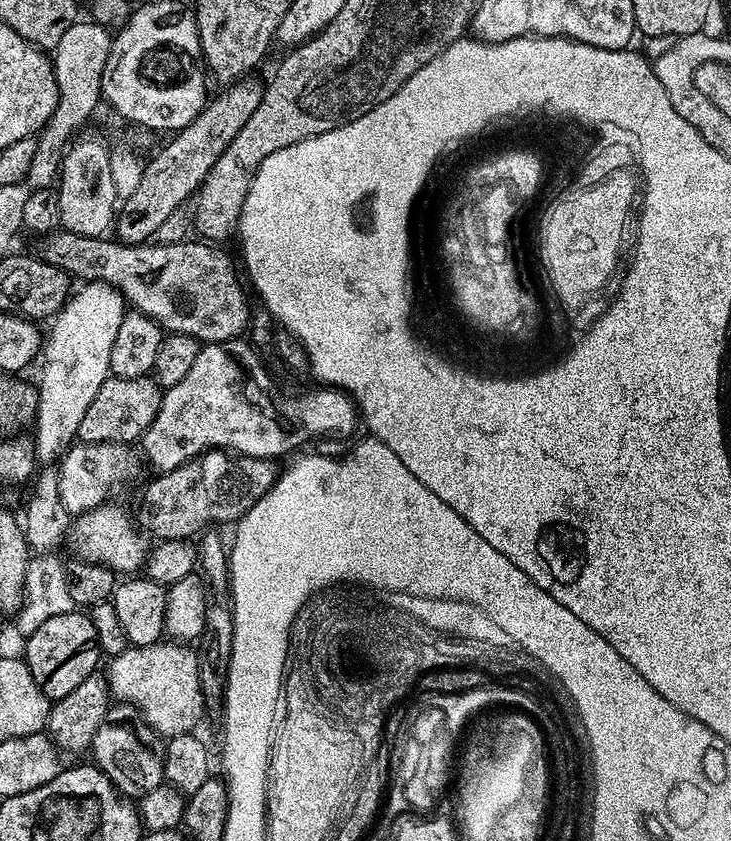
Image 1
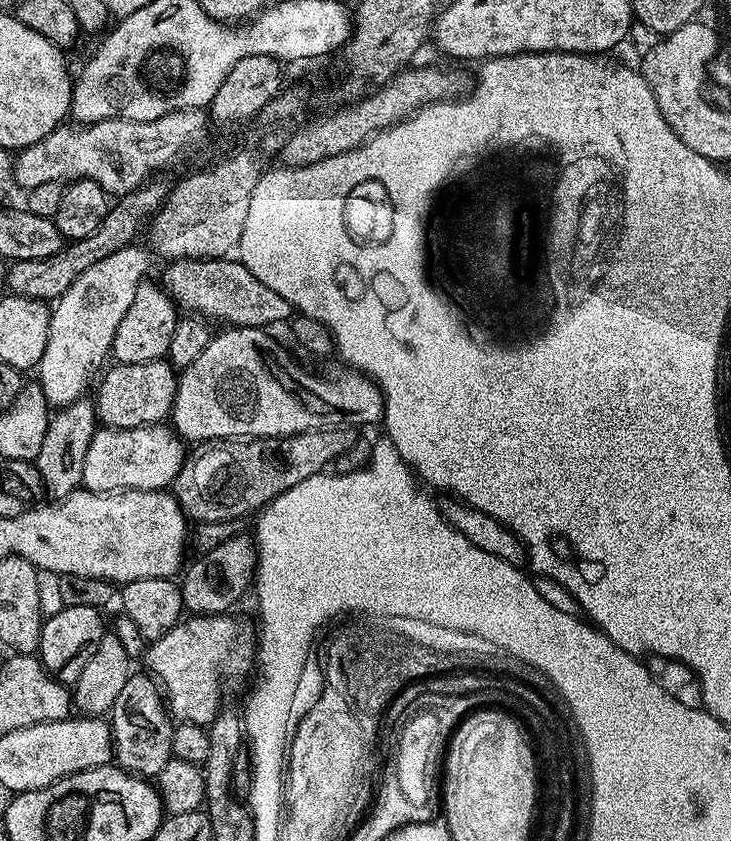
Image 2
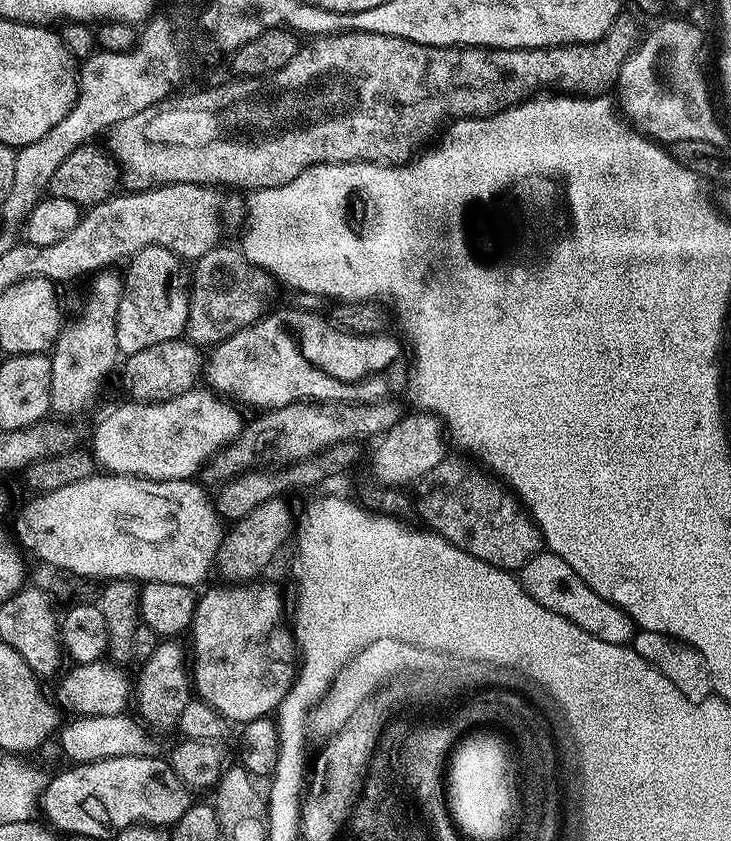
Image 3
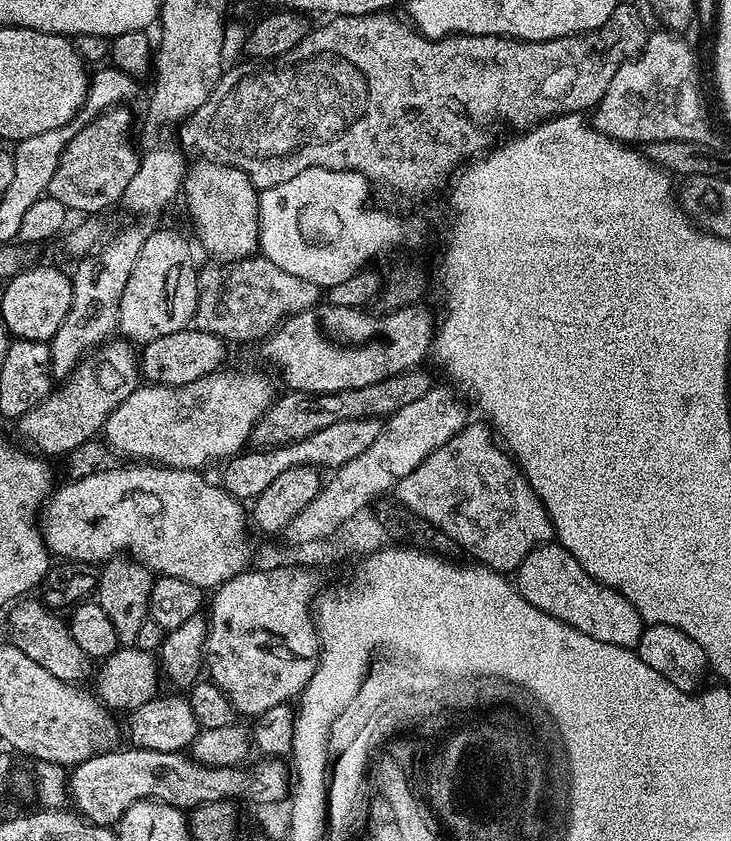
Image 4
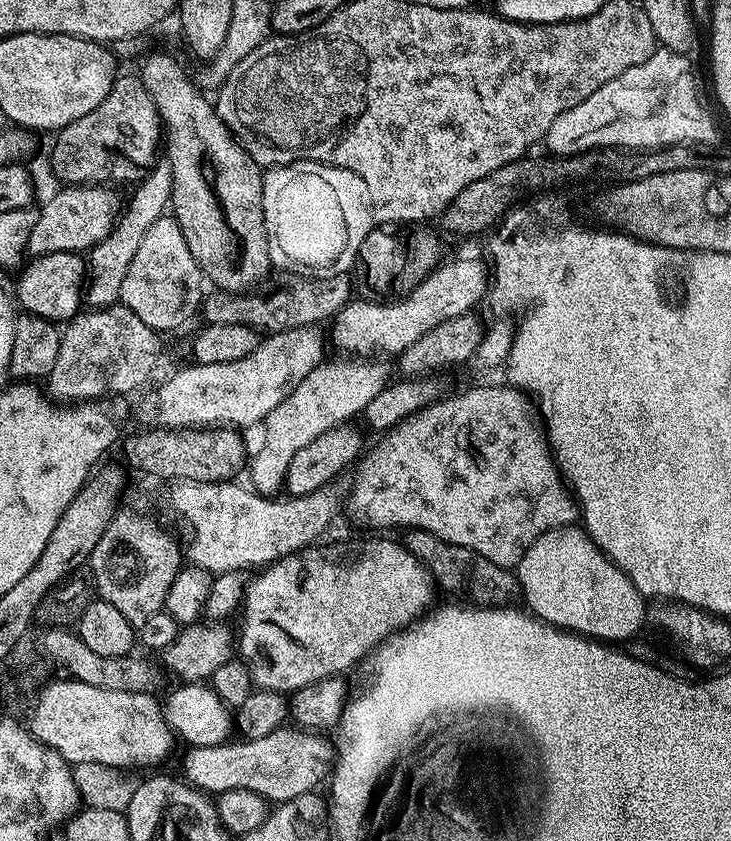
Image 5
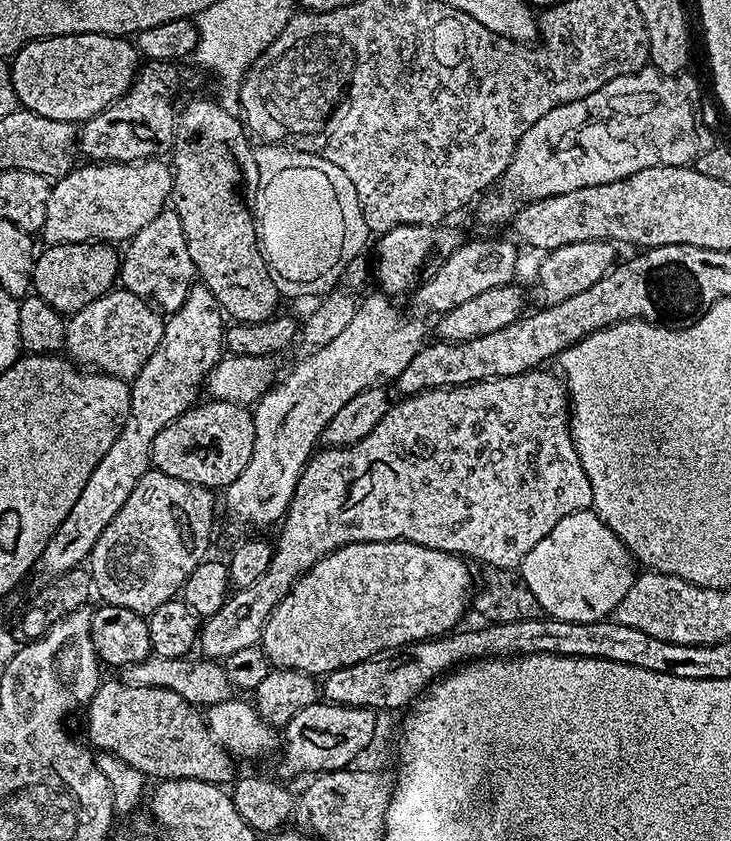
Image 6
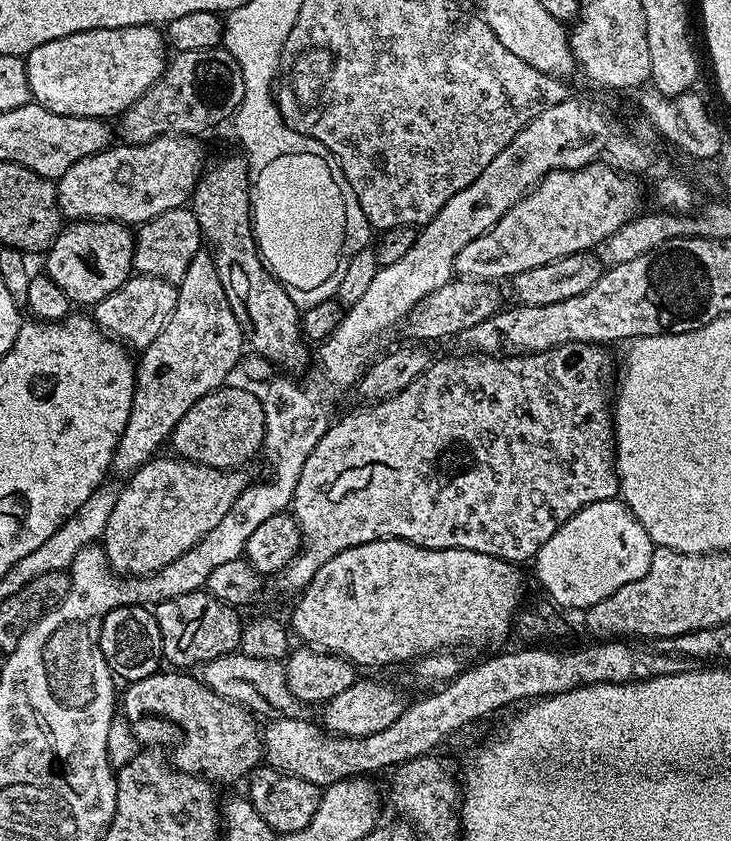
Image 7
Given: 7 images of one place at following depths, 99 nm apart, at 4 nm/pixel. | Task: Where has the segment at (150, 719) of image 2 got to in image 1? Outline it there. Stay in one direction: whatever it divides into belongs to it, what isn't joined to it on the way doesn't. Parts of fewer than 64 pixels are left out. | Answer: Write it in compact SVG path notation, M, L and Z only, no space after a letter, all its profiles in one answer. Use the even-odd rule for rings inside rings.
M112 706L108 718L98 726L90 745L91 763L112 783L116 791L125 798L144 797L165 783L164 753L157 743L158 737L147 724L132 724L134 712L128 706Z

